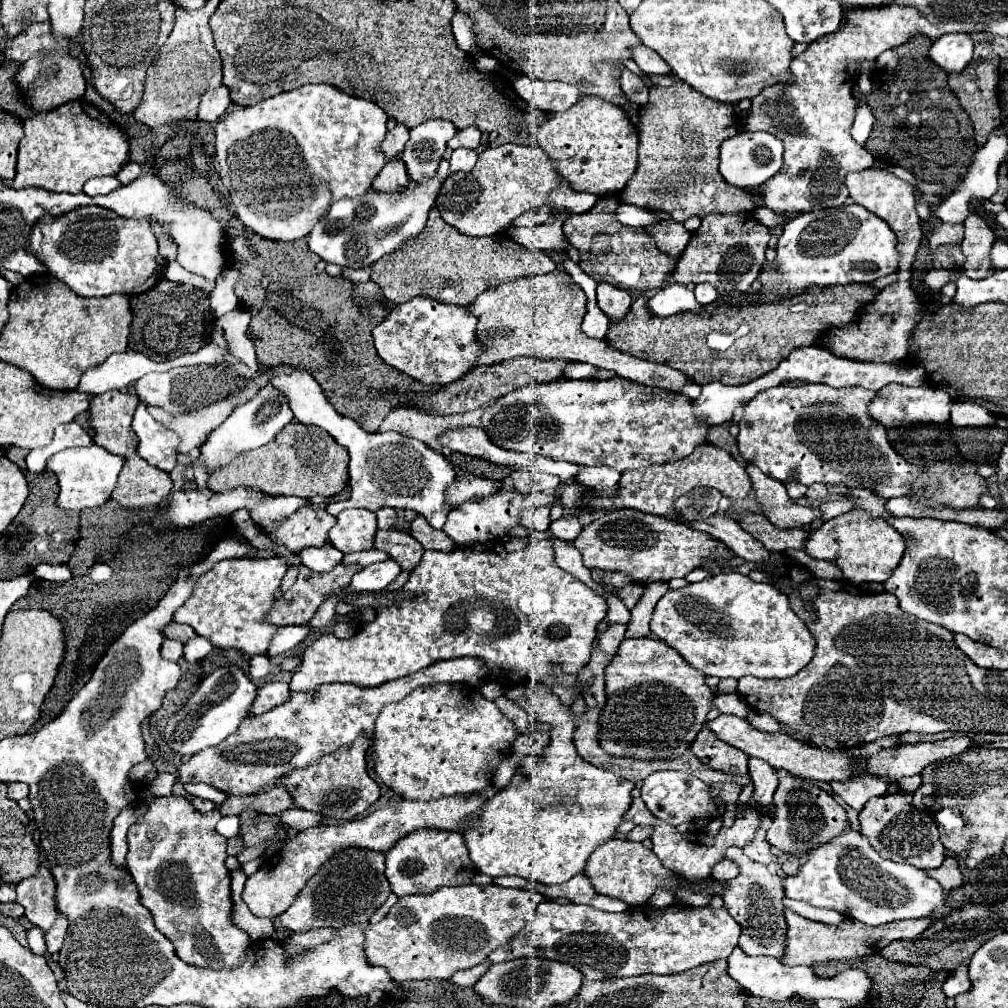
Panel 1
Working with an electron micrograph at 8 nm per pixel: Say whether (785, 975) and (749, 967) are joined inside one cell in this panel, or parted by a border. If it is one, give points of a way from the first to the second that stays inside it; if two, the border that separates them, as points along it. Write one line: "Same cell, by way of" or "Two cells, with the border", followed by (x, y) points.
Same cell, by way of (758, 980)

